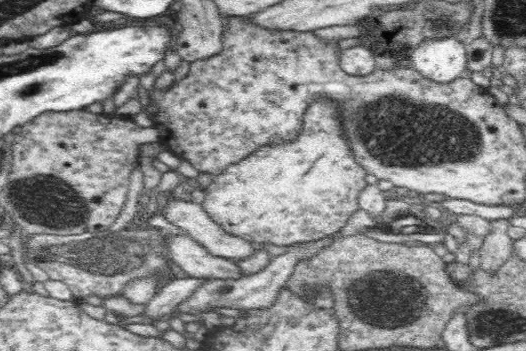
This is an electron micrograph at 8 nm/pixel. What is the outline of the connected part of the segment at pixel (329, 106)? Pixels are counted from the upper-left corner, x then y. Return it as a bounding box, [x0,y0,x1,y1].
[201,96,368,247]

